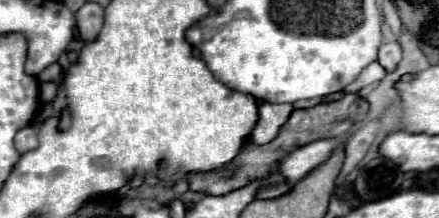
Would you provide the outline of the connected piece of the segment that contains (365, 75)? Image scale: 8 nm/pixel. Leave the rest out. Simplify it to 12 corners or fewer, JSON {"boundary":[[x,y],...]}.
{"boundary":[[378,62],[360,72],[346,90],[330,94],[326,100],[336,100],[344,92],[358,92],[368,84],[380,82],[386,76]]}

